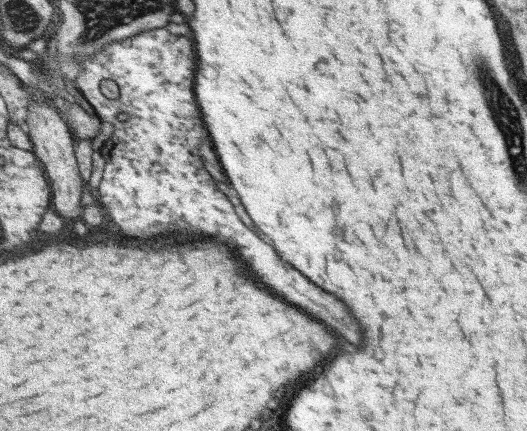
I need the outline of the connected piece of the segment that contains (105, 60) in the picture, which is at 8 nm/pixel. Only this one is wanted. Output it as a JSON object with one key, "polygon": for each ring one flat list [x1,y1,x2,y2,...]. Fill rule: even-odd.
{"polygon":[[163,28,145,30,132,38,106,45,103,51,81,58,81,63,85,70,81,72,76,87,91,104,96,115,114,127,112,136,99,150,106,158,107,166,97,195,105,210,109,210,113,220,121,226,121,230,137,238,161,238,161,236,173,236,173,234,215,236,221,242,229,244,229,248,237,250,245,258,245,262,251,264,251,270,257,274,257,278,261,278,261,282,265,282,269,288,283,294,283,298,287,298,289,302,303,306,305,310,309,310,311,314,327,322,329,326,339,328,341,336,353,346,361,344,361,328,355,322,355,318,349,314,347,306,335,294,329,294,321,286,313,284,307,276,303,276,297,268,283,262,273,246,269,246,265,240,261,240,253,232,253,229,245,226,245,222,237,216,229,198,217,188,215,180,205,170,197,144,209,142,209,132,205,128,205,122,191,122,195,118,201,118,201,112,193,94,193,86,195,86,193,78,195,78,195,68,197,68,193,40,172,34],[107,79,117,84,121,90,121,98,111,100,103,96,99,86,101,86,101,80]]}

